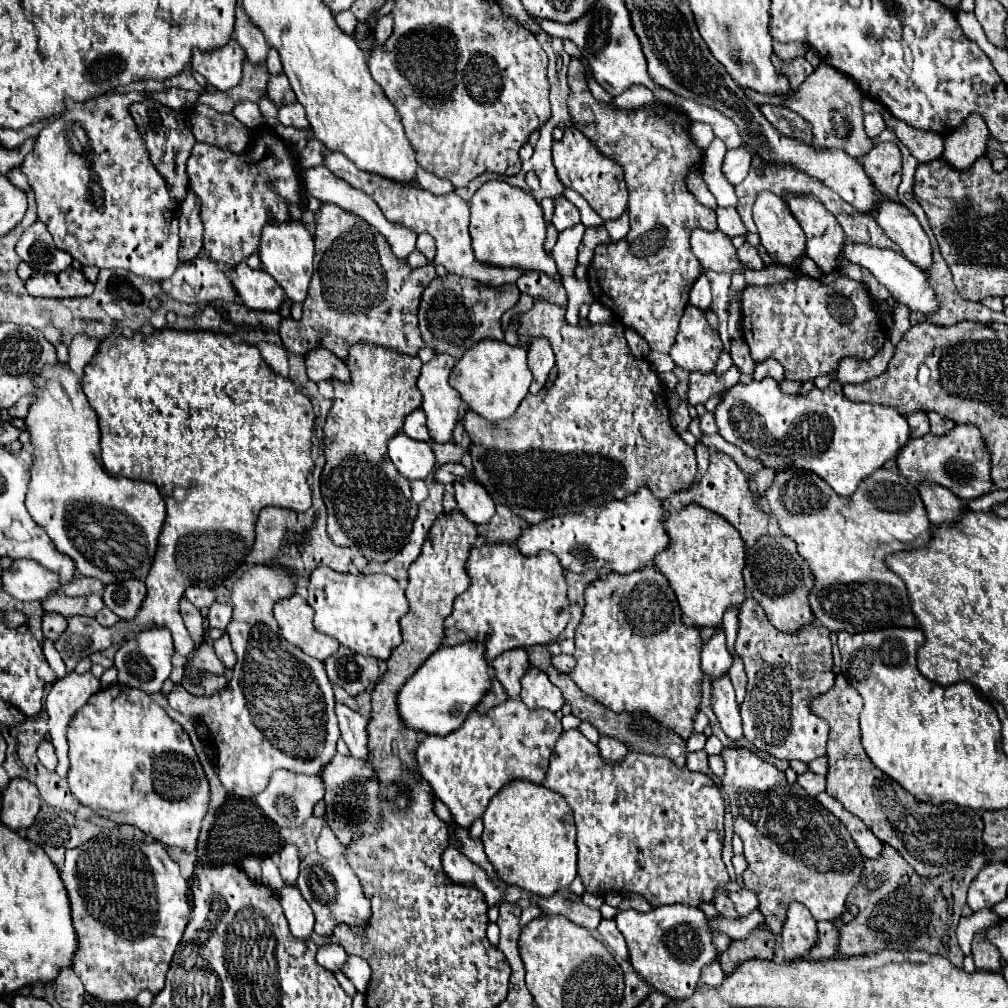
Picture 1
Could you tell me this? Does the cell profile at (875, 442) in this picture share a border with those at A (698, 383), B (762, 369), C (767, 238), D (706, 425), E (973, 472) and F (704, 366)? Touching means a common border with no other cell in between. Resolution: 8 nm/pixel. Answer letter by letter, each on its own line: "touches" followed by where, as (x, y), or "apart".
A: touches (733, 385)
B: touches (765, 377)
C: apart
D: touches (715, 423)
E: touches (903, 447)
F: apart

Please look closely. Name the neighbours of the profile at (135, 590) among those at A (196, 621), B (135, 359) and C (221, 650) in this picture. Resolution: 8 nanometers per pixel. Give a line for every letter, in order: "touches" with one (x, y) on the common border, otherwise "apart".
A: apart
B: touches (141, 605)
C: apart

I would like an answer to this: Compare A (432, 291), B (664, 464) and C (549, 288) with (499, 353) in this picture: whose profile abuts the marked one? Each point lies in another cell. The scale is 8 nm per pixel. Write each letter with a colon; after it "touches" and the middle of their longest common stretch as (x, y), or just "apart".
A: touches (478, 342)
B: touches (502, 418)
C: apart

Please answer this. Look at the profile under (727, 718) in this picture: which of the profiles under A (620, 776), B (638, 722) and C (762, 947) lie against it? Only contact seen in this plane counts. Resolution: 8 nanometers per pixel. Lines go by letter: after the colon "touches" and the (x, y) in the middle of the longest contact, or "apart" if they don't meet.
A: apart
B: apart
C: apart

